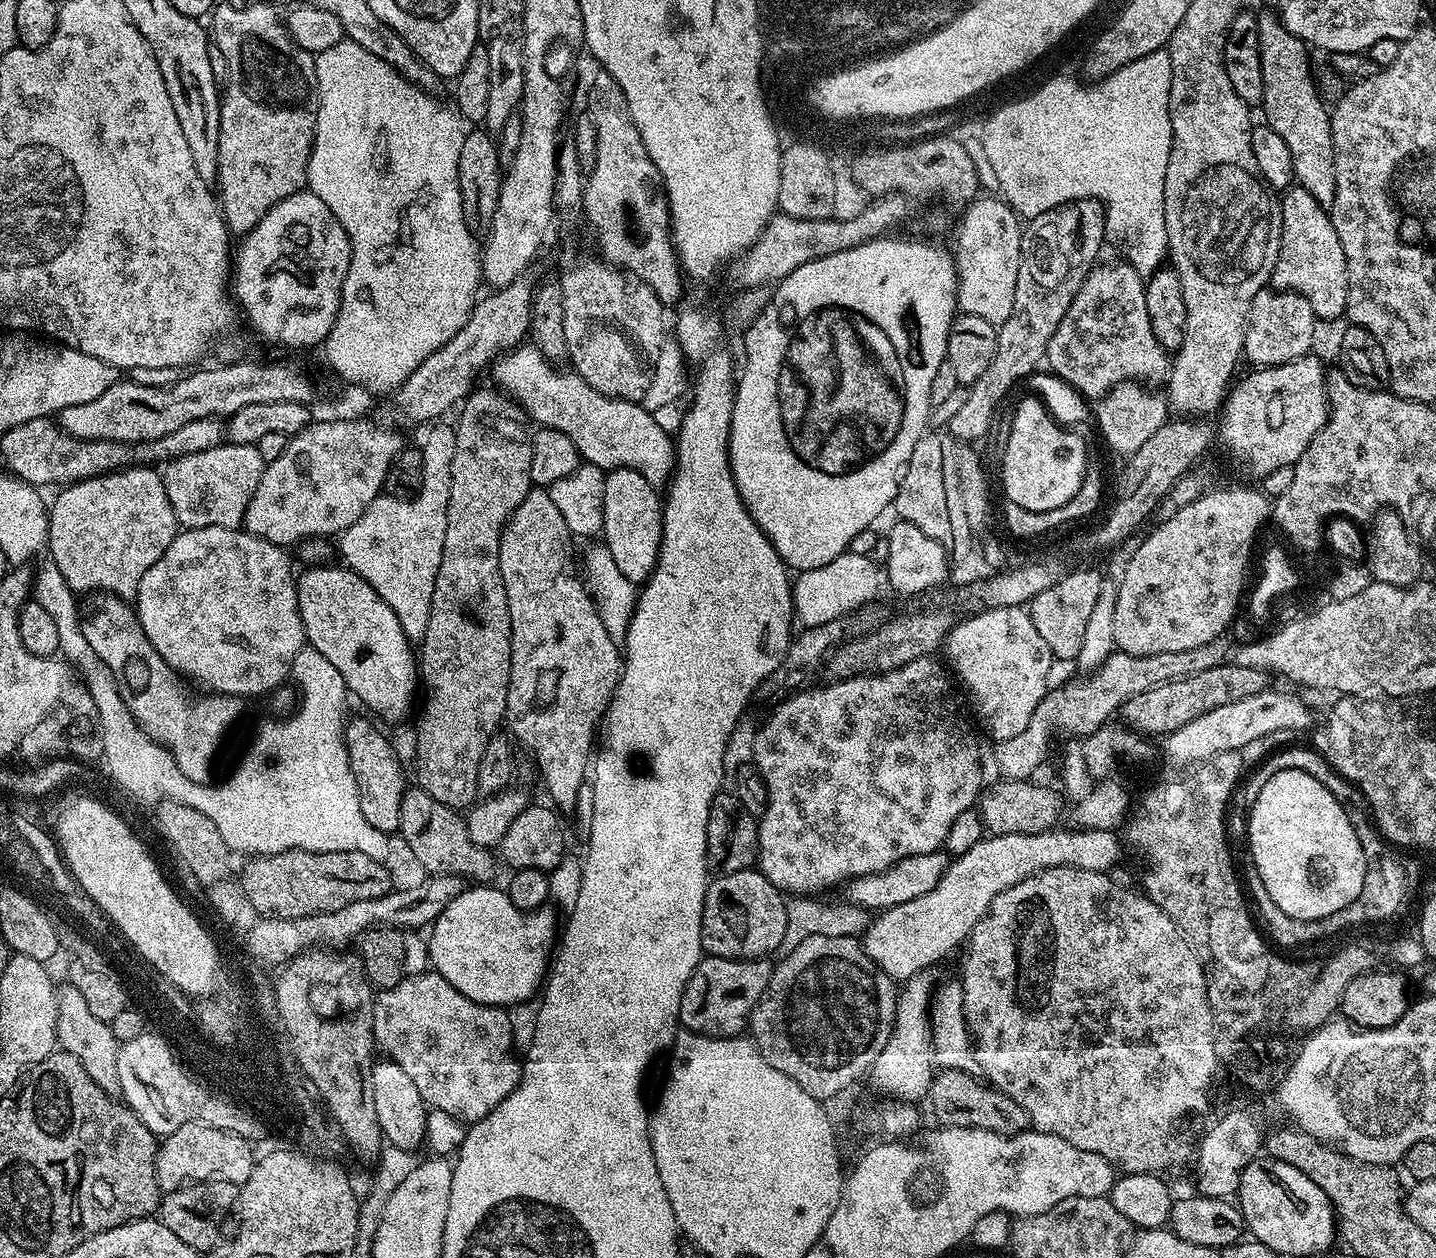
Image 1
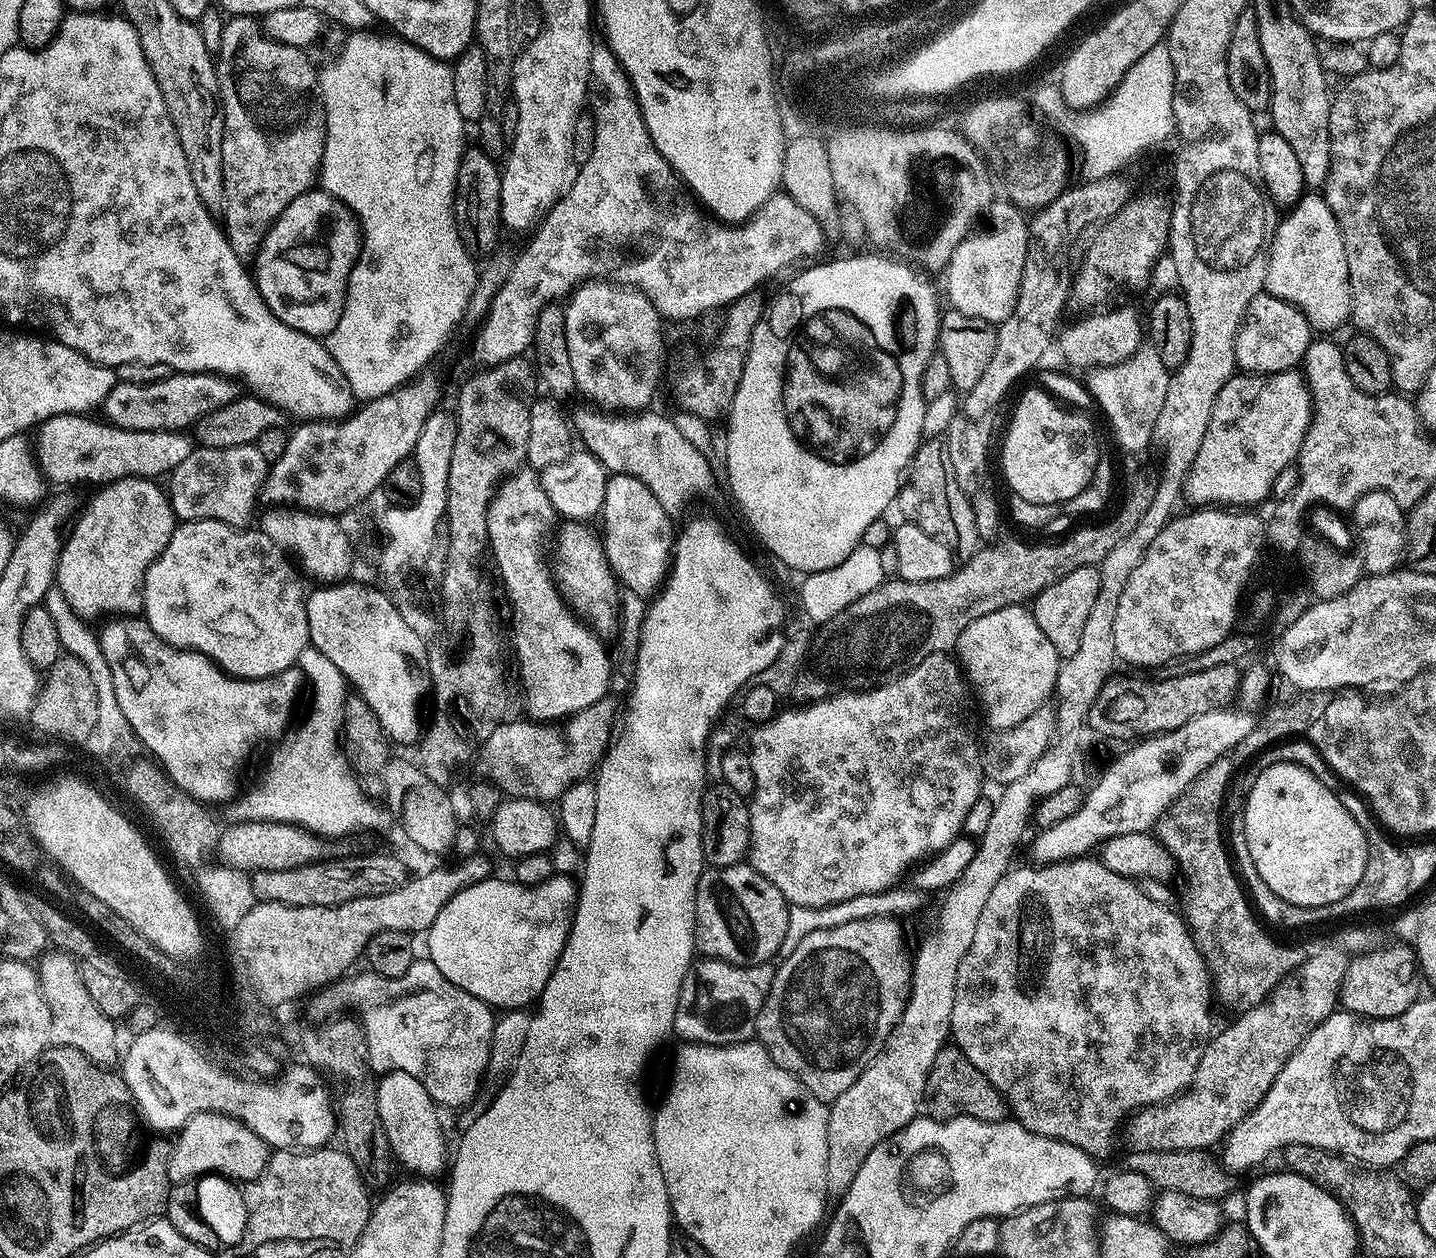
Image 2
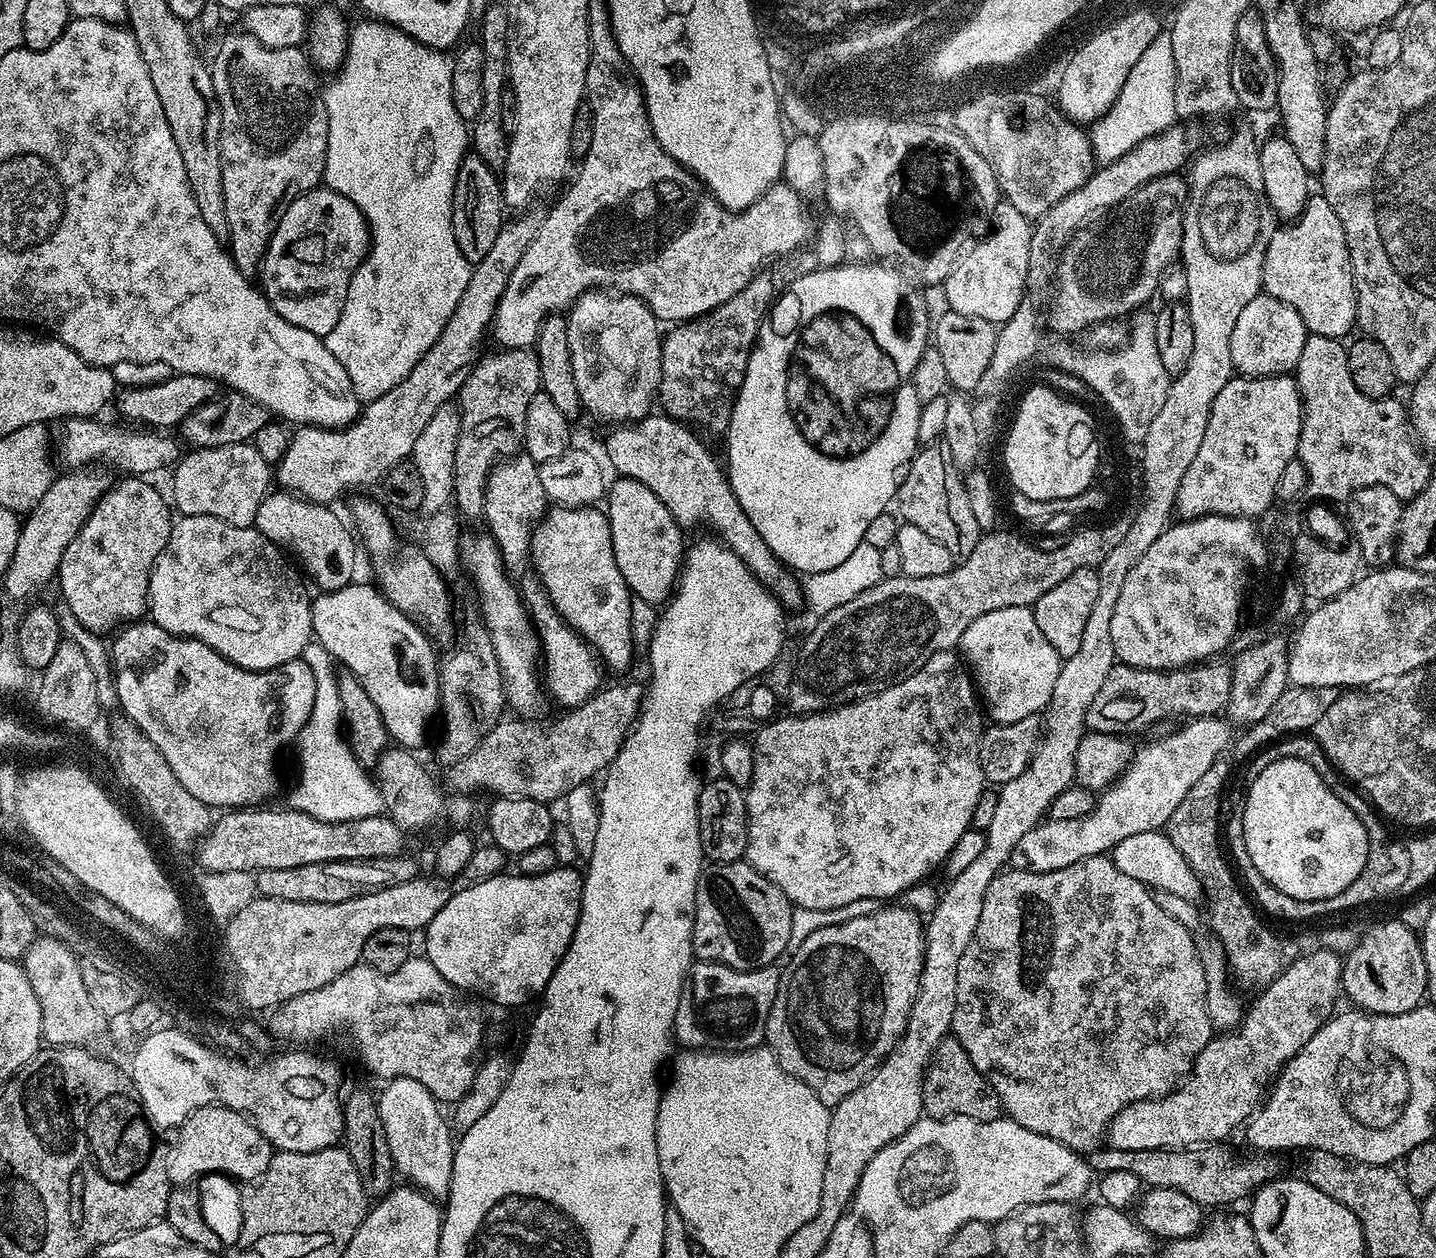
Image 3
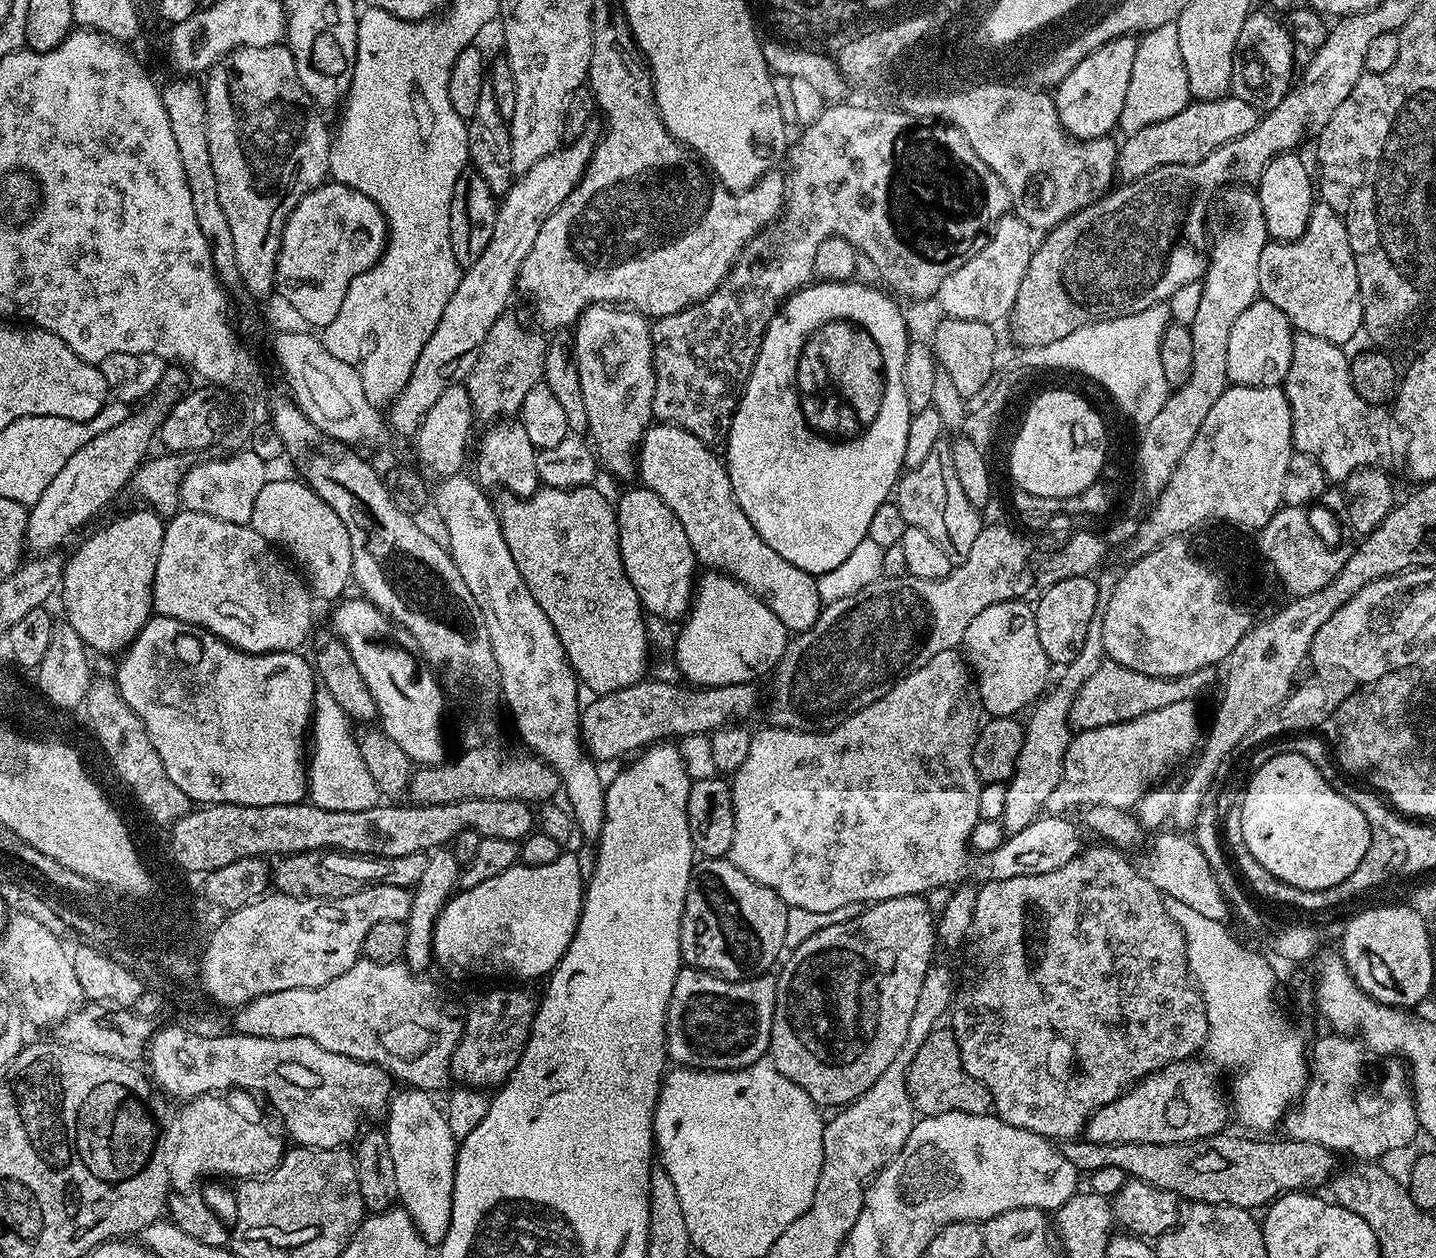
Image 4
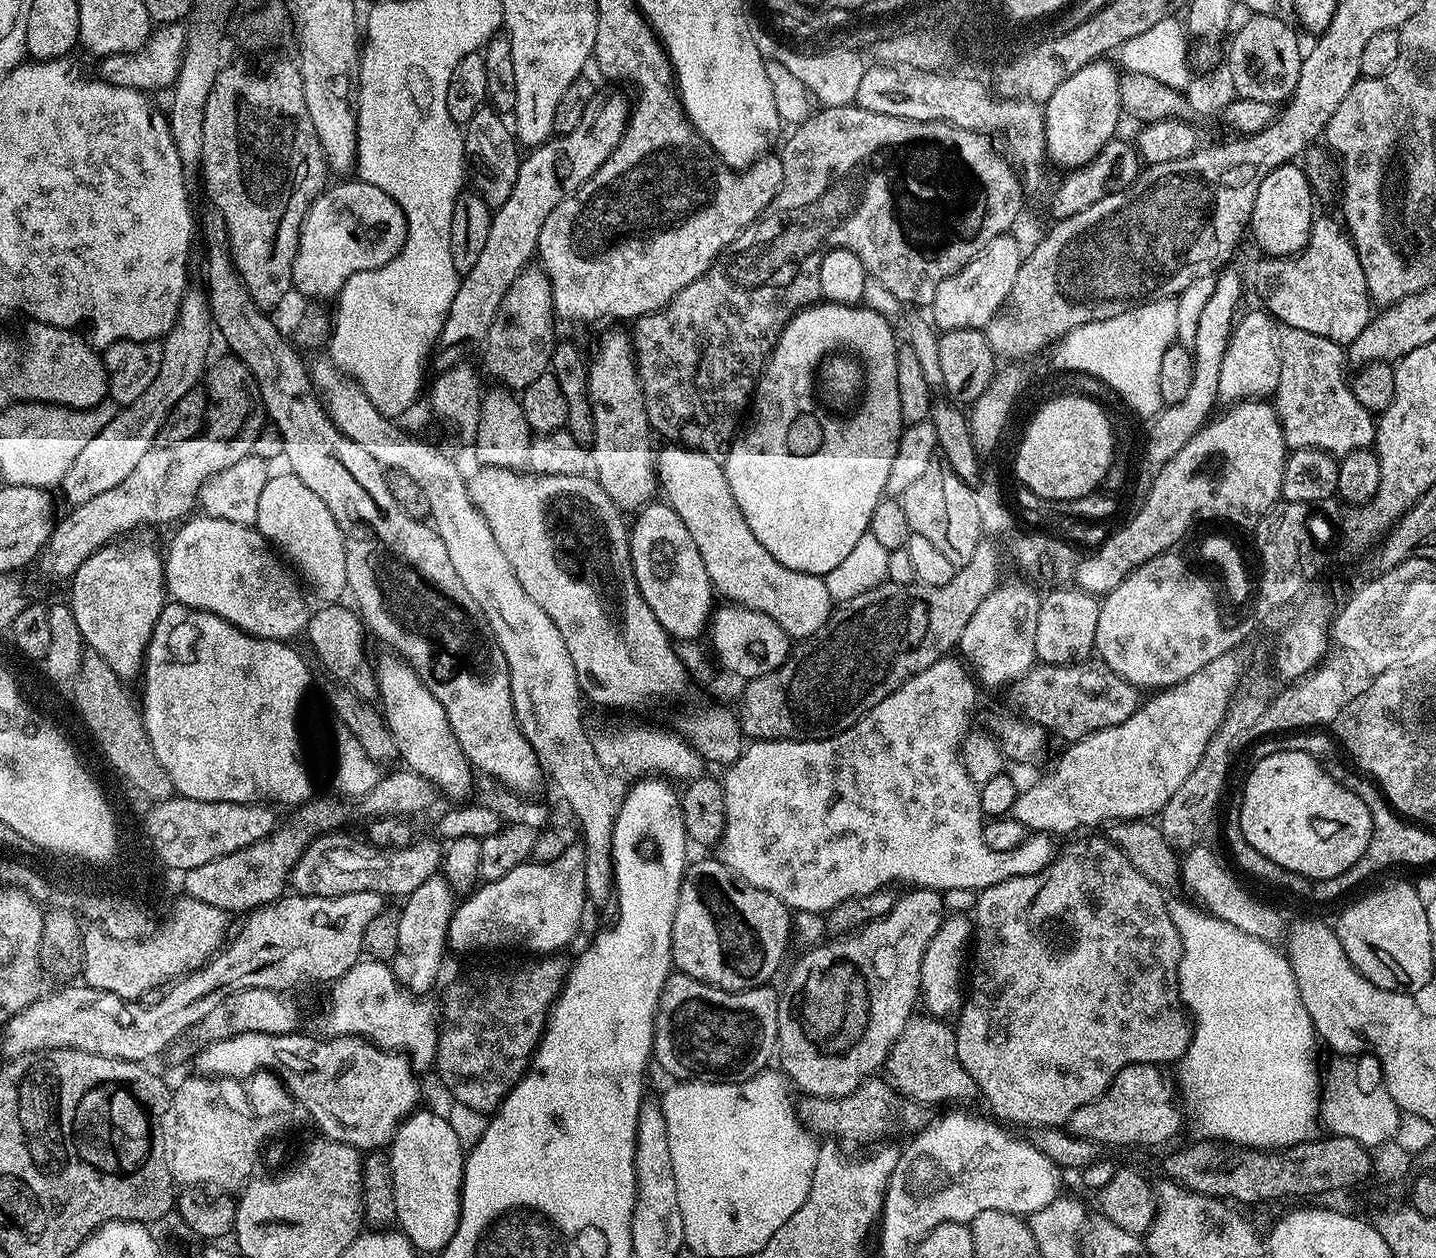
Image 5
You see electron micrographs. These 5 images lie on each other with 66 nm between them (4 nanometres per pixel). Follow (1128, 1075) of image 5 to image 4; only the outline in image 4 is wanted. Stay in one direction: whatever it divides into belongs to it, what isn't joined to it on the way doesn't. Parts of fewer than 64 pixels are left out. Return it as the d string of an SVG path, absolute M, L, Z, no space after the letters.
M1189 1058L1180 1060L1177 1064L1167 1064L1158 1072L1136 1081L1127 1092L1124 1092L1114 1102L1102 1106L1088 1119L1088 1125L1082 1133L1083 1139L1092 1144L1125 1144L1138 1142L1139 1144L1188 1144L1191 1140L1201 1140L1207 1136L1217 1136L1225 1131L1230 1120L1230 1100L1220 1089L1216 1081L1217 1073L1207 1063L1199 1064L1199 1059Z

